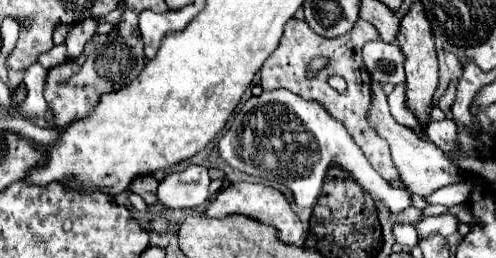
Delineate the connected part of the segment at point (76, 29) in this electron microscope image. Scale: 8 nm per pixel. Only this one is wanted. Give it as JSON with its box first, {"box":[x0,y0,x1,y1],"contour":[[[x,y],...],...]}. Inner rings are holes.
{"box":[65,20,97,60],"contour":[[[83,20],[83,22],[75,24],[67,36],[67,42],[65,42],[67,58],[69,60],[79,58],[83,54],[85,44],[95,36],[95,32],[97,32],[97,20]]]}

